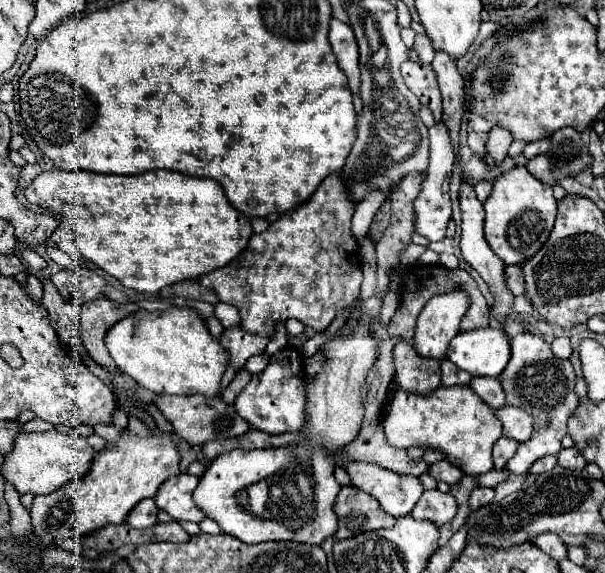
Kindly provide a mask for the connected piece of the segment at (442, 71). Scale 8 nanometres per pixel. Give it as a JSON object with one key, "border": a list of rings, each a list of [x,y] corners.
{"border":[[[436,52],[432,68],[436,72],[440,92],[444,98],[444,120],[450,130],[454,150],[458,152],[458,128],[462,118],[460,110],[464,104],[464,80],[456,68],[456,62],[446,52]]]}

